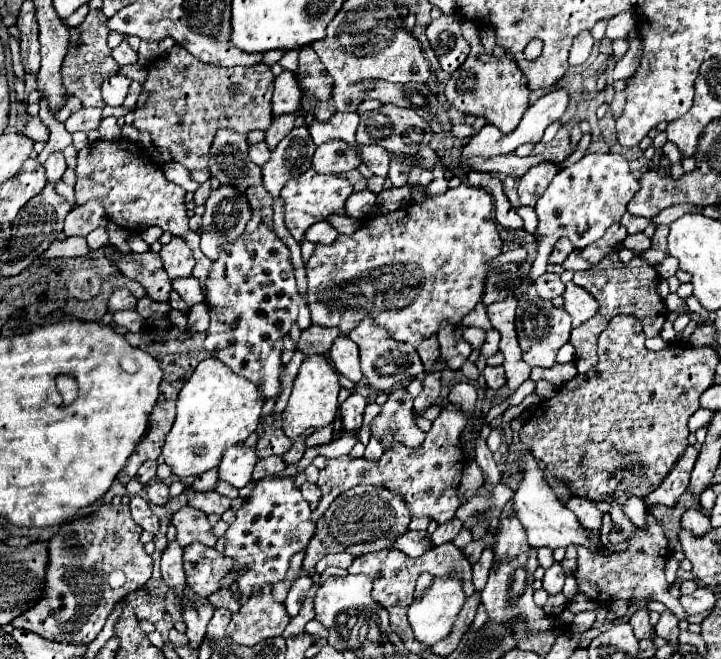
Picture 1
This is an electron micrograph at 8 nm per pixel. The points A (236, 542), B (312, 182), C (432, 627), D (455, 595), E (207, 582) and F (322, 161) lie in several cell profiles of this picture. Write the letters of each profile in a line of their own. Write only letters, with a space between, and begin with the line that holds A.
A
B
C D
E
F

